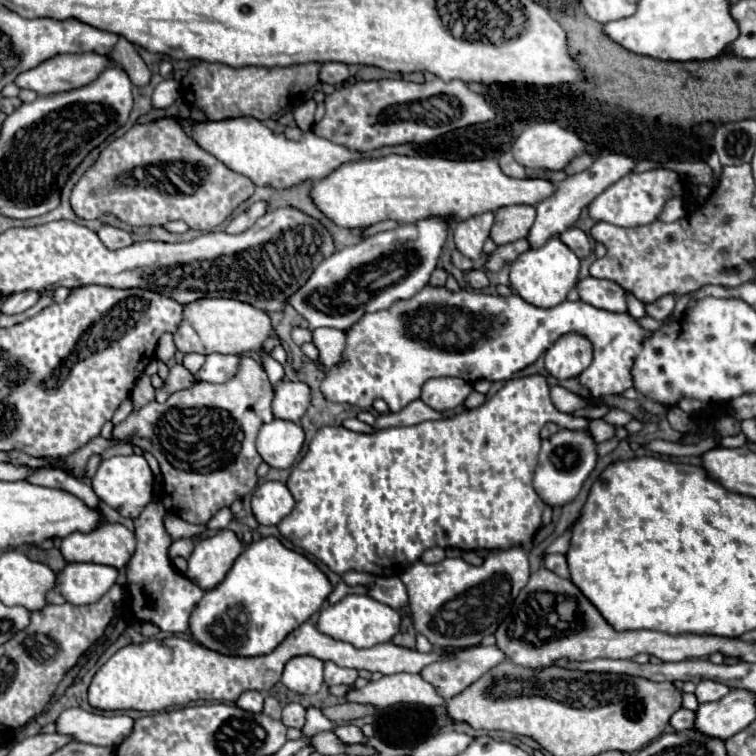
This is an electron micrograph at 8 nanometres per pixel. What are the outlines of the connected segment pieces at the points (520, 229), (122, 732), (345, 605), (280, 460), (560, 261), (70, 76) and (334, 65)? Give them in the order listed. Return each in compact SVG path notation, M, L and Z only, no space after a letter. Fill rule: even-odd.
M527 204L503 206L495 212L491 240L497 246L505 246L509 242L515 242L517 238L525 238L533 222L535 222L535 206L527 206Z
M69 708L57 718L57 732L69 734L79 742L117 748L133 730L133 718L119 716L101 716L85 712L81 708Z
M347 594L341 598L337 604L331 604L319 612L317 628L335 638L353 644L355 648L371 648L381 642L389 642L397 632L399 632L401 616L395 608L373 600L371 596L361 596L361 594Z
M289 420L263 424L257 434L257 452L273 468L289 468L303 448L303 428Z
M549 238L541 248L527 250L517 256L509 266L511 288L529 304L539 308L553 308L567 298L567 292L575 288L579 280L579 258L557 238Z
M57 54L39 66L21 72L15 78L15 84L45 96L85 86L85 82L93 82L93 78L109 66L113 66L113 62L99 54Z
M325 62L321 64L321 70L319 70L319 80L321 82L327 82L327 84L343 84L345 80L349 78L349 70L345 64L341 62Z

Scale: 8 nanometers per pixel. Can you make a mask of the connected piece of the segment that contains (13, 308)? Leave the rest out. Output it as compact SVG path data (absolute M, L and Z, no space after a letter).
M13 294L5 300L5 304L1 306L1 314L19 314L27 308L31 308L37 300L39 300L41 294Z

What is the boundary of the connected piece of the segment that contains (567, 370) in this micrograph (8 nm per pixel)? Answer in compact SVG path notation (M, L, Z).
M565 334L545 352L545 368L557 380L577 378L593 360L593 346L585 336Z

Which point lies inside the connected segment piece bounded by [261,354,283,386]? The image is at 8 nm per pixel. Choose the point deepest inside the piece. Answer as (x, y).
(272, 367)

